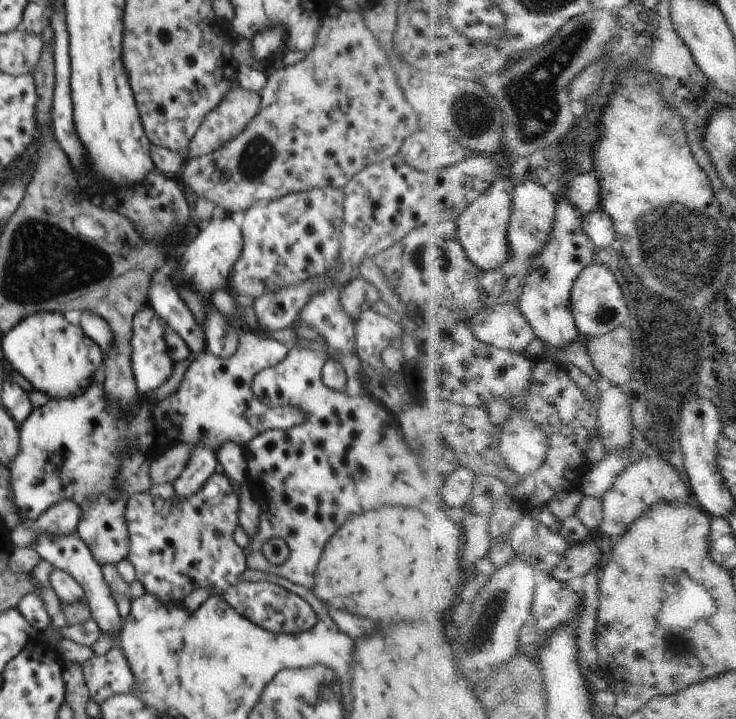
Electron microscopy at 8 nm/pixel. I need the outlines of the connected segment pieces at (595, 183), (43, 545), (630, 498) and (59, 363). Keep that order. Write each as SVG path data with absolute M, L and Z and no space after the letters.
M593 172L577 175L567 184L563 192L568 201L572 201L576 208L587 215L596 209L602 208L602 185L599 176Z
M74 532L70 536L41 535L32 548L55 569L67 572L80 584L84 589L85 602L91 610L91 617L94 618L101 632L108 636L111 634L115 638L115 643L119 642L124 620L118 615L118 607L112 597L109 584L104 580L101 564L92 556L90 549L78 534Z
M651 455L632 463L619 477L614 488L604 496L605 521L600 534L606 534L619 540L628 534L634 523L647 515L654 507L662 503L670 503L677 507L687 505L692 488L680 478L676 468L662 460L662 456Z
M36 313L22 319L2 338L2 352L10 368L50 398L80 396L104 360L100 348L81 327L70 324L59 313Z

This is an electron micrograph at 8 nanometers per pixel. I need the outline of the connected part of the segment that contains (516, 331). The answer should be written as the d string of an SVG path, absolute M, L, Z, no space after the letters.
M507 304L488 307L469 320L469 323L472 324L472 330L482 342L509 351L525 353L529 346L538 340L533 324L530 324L520 305Z

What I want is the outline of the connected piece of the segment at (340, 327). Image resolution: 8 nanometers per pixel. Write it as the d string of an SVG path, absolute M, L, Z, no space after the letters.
M336 284L324 292L314 295L300 311L299 318L296 320L294 326L298 323L306 323L312 328L315 328L325 340L325 344L329 349L342 351L345 354L354 350L355 348L355 323L349 314L342 308L340 304L340 290L342 286Z

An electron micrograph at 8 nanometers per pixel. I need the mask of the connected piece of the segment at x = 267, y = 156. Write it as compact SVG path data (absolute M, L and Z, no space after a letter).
M342 10L338 16L332 16L325 11L322 13L321 24L317 30L317 38L314 46L308 51L305 59L294 65L278 65L276 72L272 72L267 78L266 86L261 90L261 111L250 121L245 131L226 143L220 150L212 154L202 155L186 159L181 172L184 182L196 192L204 194L212 202L218 204L218 208L224 210L224 217L230 217L234 212L244 212L260 200L280 200L286 194L307 191L313 188L334 187L340 188L346 186L362 169L371 164L376 164L392 158L398 154L403 142L418 128L417 114L405 99L405 94L398 84L397 74L390 65L390 58L386 49L378 43L378 39L372 35L372 32L366 27L362 12Z

